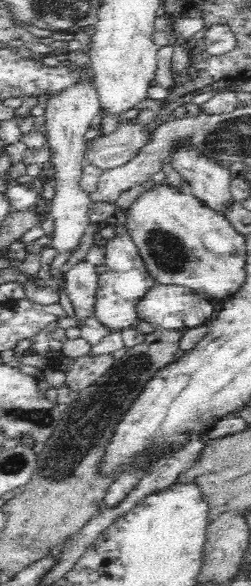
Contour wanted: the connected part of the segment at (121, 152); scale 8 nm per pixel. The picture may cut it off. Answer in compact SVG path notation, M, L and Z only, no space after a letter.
M133 121L119 123L114 131L96 138L87 151L86 163L104 171L125 166L150 141L147 127Z

